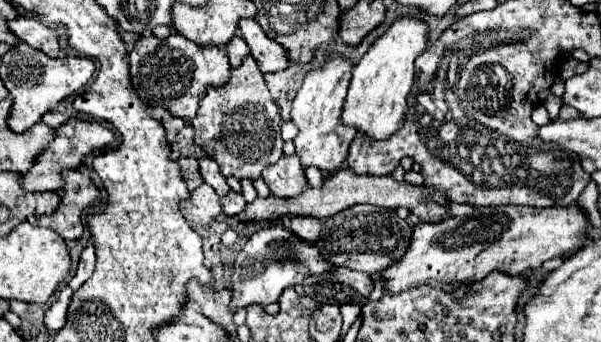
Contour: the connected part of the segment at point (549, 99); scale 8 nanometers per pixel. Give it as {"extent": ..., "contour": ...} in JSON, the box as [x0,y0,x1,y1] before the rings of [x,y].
{"extent":[539,90,563,121],"contour":[[[544,90],[539,93],[541,103],[548,111],[551,121],[558,120],[558,115],[563,105],[561,98],[555,96],[550,90]]]}

